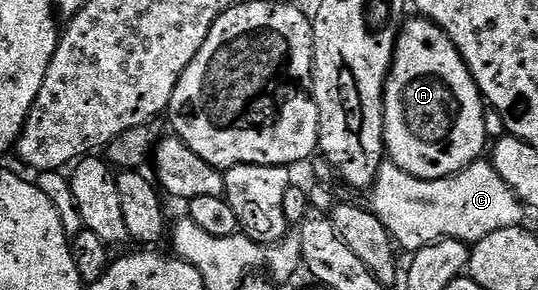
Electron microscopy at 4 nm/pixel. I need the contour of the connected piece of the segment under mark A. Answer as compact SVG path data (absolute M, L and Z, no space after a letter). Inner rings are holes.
M416 16L399 31L392 69L384 84L384 148L391 165L422 180L451 178L477 161L489 145L488 122L484 119L486 103L468 71L468 63L441 26Z

